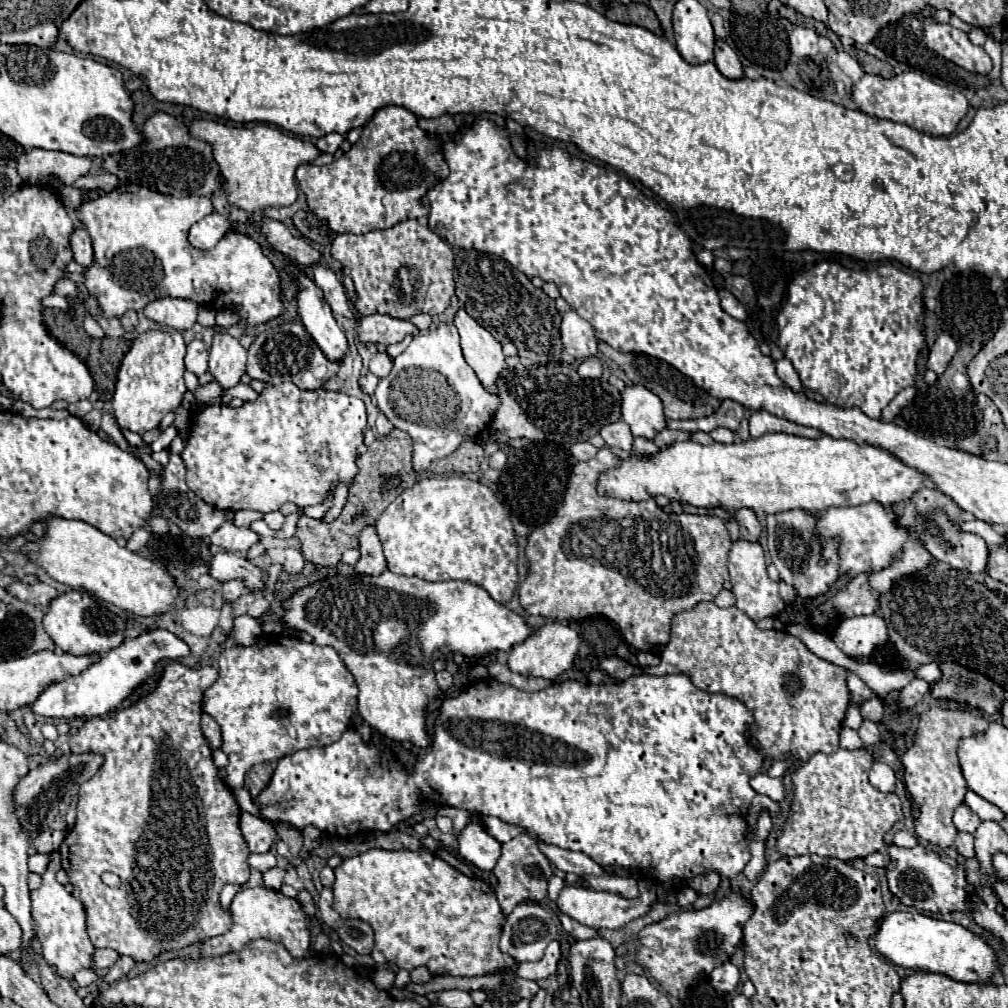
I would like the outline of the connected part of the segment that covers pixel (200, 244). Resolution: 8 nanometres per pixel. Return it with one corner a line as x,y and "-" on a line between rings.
210,214
190,228
188,242
198,250
210,250
230,230
230,222
222,214

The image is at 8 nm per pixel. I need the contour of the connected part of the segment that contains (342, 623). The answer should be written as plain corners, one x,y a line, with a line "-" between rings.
384,570
378,576
336,574
332,578
312,582
284,600
282,608
282,618
276,622
262,622
262,630
280,632
282,628
292,628
298,632
308,632
318,646
332,646
358,682
358,712
364,722
368,722
378,734
390,740
410,740
420,748
430,744
426,734
424,706
438,692
434,662
442,658
444,652
460,652
466,656
482,656
496,650
508,652
514,644
526,640
526,636
532,632
532,628
528,628
518,614
494,602
480,586
462,580
426,582
420,578
394,574
390,570

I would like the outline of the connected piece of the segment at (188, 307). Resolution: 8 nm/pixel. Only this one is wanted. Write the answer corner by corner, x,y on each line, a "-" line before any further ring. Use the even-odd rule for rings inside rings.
166,296
150,302
144,308
144,314
162,326
168,326
174,330
190,330
196,322
198,304
194,304
194,300

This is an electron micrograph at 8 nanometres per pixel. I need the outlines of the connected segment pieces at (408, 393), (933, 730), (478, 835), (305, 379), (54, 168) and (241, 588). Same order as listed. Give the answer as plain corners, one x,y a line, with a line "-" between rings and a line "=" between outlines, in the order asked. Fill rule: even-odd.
440,324
428,334
416,334
410,346
394,358
392,372
382,378
374,392
378,408
386,414
386,418
400,430
408,432
414,440
414,470
424,472
432,460
450,456
464,440
474,438
482,432
498,406
498,398
478,398
478,378
474,370
466,364
462,356
462,348
458,344
458,330
454,324
=
936,706
920,716
920,726
916,730
914,744
906,754
900,756
900,762
904,766
904,784
912,800
918,804
918,818
916,818
918,838
936,844
940,848
954,844
958,830
952,824
952,814
956,806
964,800
964,794
968,790
966,780
962,776
962,768
958,764
956,746
960,738
980,734
986,728
988,718
976,710
=
472,820
458,836
458,852
476,868
492,870
500,858
500,844
490,838
476,820
=
282,322
278,326
272,326
256,336
252,346
248,348
248,364
246,374
254,380
266,382
266,384
280,384
288,380
288,374
292,382
302,390
318,390
324,386
326,380
334,378
340,368
340,362
330,362
324,352
314,344
312,336
306,332
302,322
=
32,148
18,158
18,174
22,176
22,180
26,184
40,184
40,178
46,178
46,176
58,176
64,184
74,184
76,178
84,176
90,170
90,164
92,162
88,158
78,158
78,156
72,156
72,154
66,154
66,152
=
232,580
232,582
224,582
222,584
222,596
228,602
234,602
236,598
240,598
246,592
246,584
242,584
242,580

